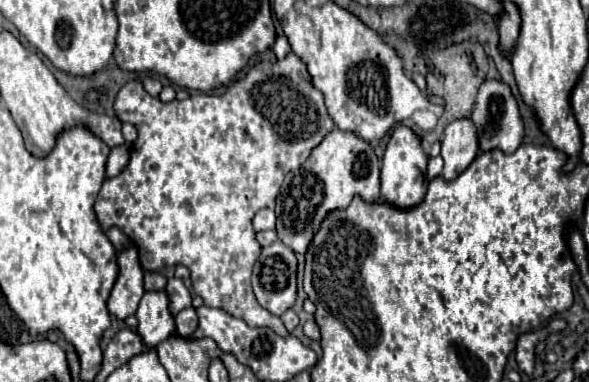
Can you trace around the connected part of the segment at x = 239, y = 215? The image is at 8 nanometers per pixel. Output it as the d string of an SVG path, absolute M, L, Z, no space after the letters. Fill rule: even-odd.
M291 52L283 60L277 60L277 62L265 62L263 60L261 66L253 66L247 72L245 78L235 80L235 84L231 84L227 88L227 94L223 94L223 96L219 96L219 94L193 94L187 100L173 100L169 104L161 102L159 98L149 96L141 82L127 82L117 94L115 108L119 108L119 120L131 122L131 124L137 126L139 136L137 136L135 144L131 146L131 160L129 160L127 168L121 174L113 176L113 178L105 178L105 182L103 182L101 190L99 190L99 196L95 200L95 216L97 216L97 222L99 222L101 230L107 232L113 226L123 230L135 242L135 246L139 250L139 262L141 262L141 266L145 270L159 272L161 268L173 266L173 264L187 266L189 272L191 272L191 282L193 282L195 294L199 294L207 306L221 308L221 310L245 320L253 328L261 328L263 326L263 328L271 328L273 332L277 332L281 336L289 334L279 316L267 312L265 308L261 308L257 304L257 300L253 296L253 290L251 290L251 270L253 270L253 264L257 262L257 258L261 254L261 246L255 240L255 230L253 230L251 218L261 208L275 208L275 198L279 194L279 188L281 188L281 182L283 182L285 174L295 170L295 168L299 168L309 158L311 150L333 128L333 118L329 118L327 106L325 106L325 96L321 94L321 90L317 90L313 86L311 78L309 78L309 72L305 70L305 64L301 62L301 58L297 58L297 54Z

